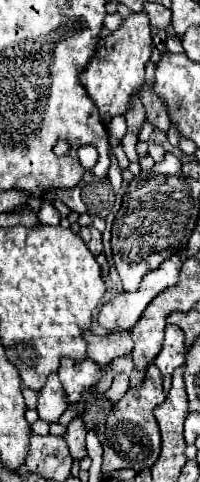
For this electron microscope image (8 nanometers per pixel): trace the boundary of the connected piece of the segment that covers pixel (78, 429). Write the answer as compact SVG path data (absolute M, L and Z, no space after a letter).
M74 418L70 424L68 424L68 430L64 434L64 440L68 442L68 448L70 448L70 456L74 460L82 460L86 456L86 430L84 430L84 424L82 420Z

